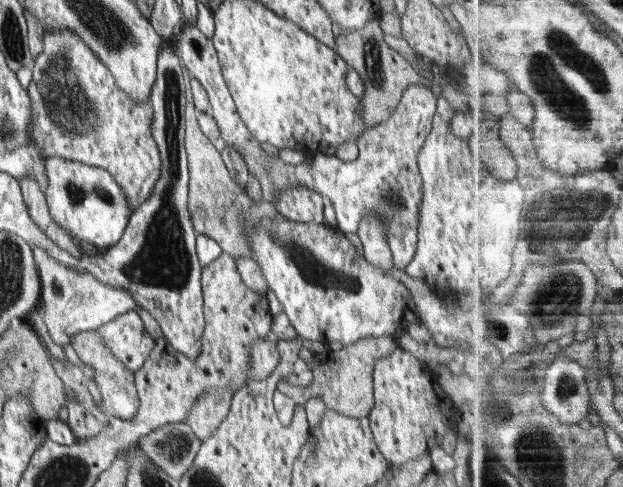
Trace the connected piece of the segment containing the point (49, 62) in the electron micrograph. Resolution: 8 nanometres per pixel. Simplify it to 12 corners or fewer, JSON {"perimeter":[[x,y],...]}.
{"perimeter":[[68,28],[44,32],[31,144],[110,172],[132,213],[162,173],[134,102]]}

